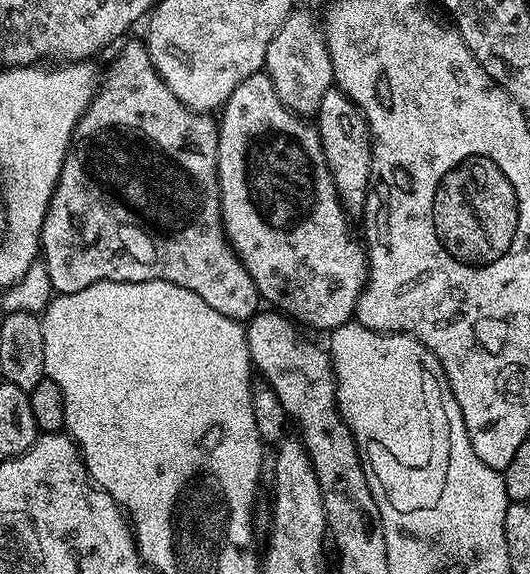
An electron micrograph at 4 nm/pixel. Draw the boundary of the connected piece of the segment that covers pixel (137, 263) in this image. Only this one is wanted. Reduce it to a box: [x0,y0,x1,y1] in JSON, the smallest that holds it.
[39,41,261,324]

